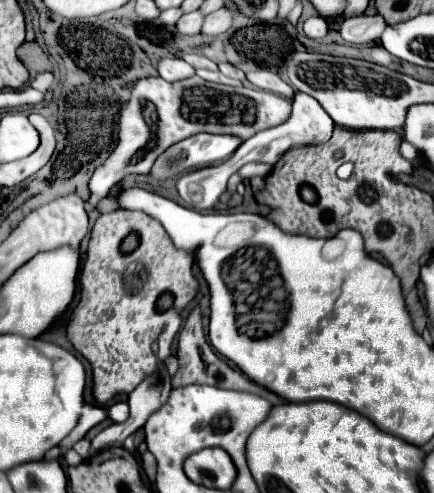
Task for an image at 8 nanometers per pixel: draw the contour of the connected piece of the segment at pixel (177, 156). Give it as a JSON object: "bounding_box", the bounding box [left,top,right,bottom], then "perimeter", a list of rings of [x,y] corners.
{"bounding_box":[151,134,241,180],"perimeter":[[[195,134],[179,144],[173,144],[155,162],[151,176],[157,180],[167,180],[181,176],[193,168],[205,168],[223,162],[241,146],[239,136],[231,134]]]}

